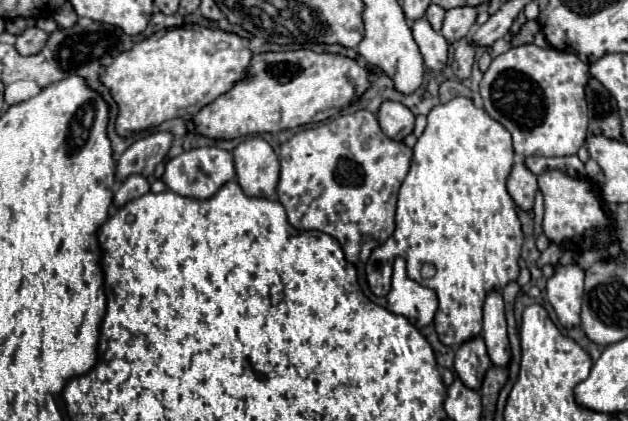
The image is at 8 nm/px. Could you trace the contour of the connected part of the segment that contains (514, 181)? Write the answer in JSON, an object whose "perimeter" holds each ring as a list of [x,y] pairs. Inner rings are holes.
{"perimeter":[[[515,164],[507,180],[507,192],[517,208],[531,210],[537,194],[537,176],[525,170],[525,164]]]}

